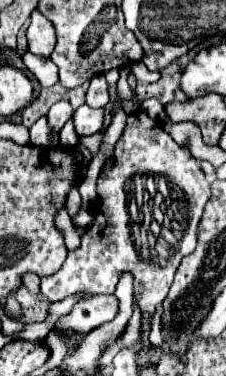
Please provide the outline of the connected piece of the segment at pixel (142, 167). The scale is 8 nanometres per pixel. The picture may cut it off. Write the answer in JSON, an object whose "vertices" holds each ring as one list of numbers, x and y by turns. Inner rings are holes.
{"vertices":[[136,111,128,115,122,137,114,149,114,165,100,173,96,181,96,201,94,201,94,223,90,229,82,233,82,243,76,251,68,251,64,265,54,273,40,279,40,291,50,301,62,301,78,291,90,293,114,293,118,279,122,273,130,273,134,277,134,301,140,307,142,321,152,321,156,307,166,299,168,289,172,285,174,273,180,261,196,249,196,233,198,223,204,213,204,205,210,197,210,183,206,181,200,161,190,157,186,149,182,149,162,127,162,123,150,119,144,111],[168,221,162,227,162,233,154,235,156,245,150,247,150,223]]}

